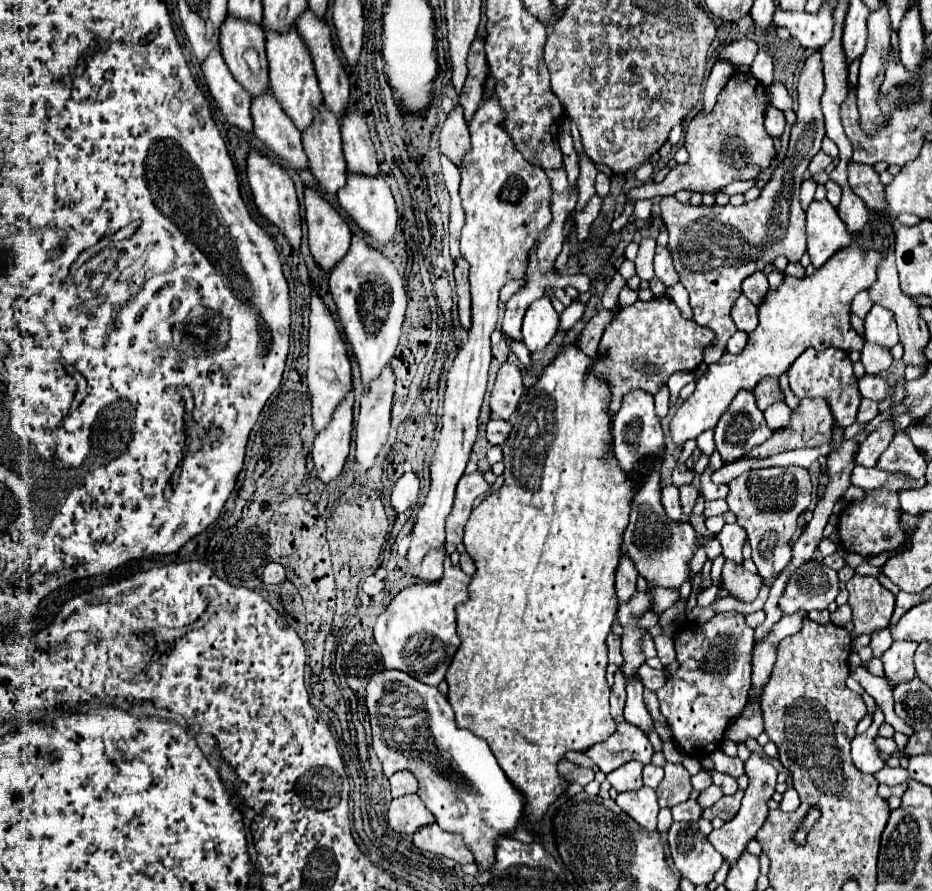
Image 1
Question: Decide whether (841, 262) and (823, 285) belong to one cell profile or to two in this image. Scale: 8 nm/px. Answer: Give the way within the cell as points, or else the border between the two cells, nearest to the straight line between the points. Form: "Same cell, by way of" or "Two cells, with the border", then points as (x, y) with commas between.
Same cell, by way of (830, 273)

